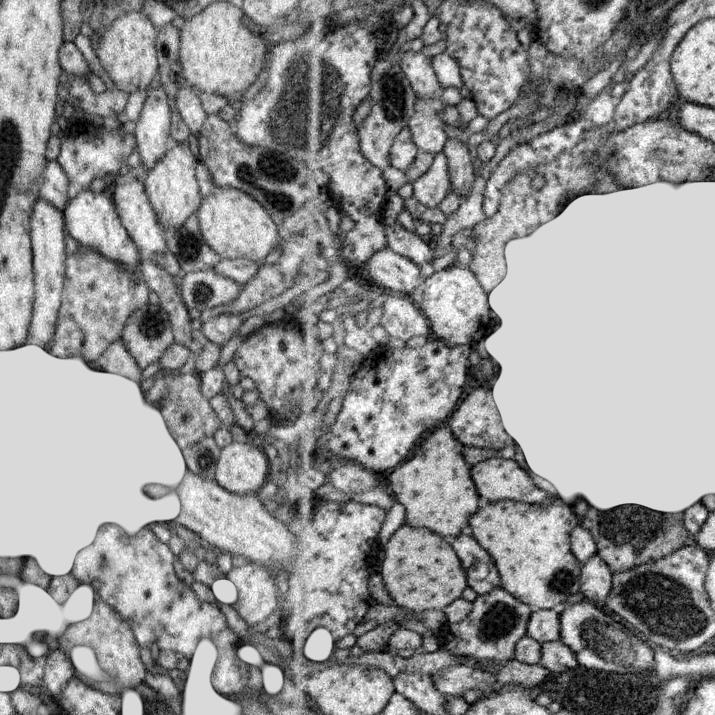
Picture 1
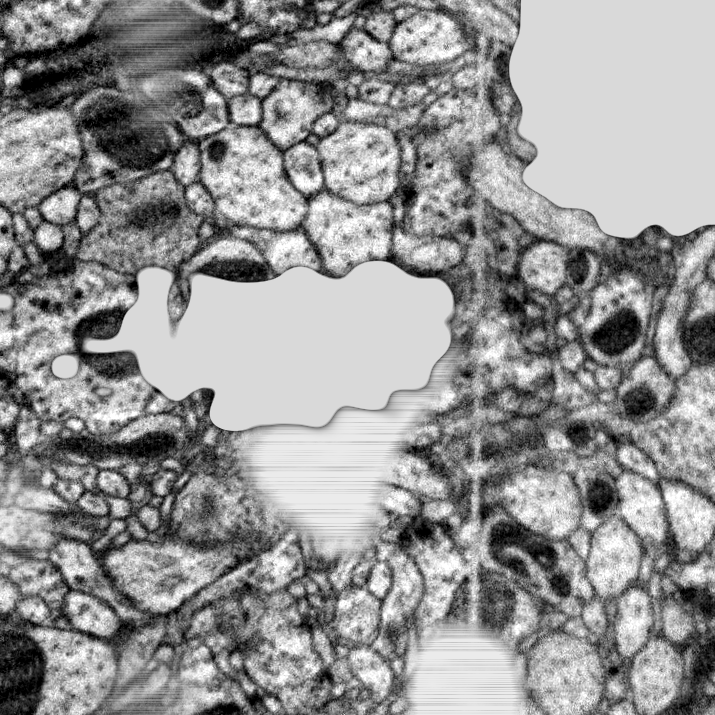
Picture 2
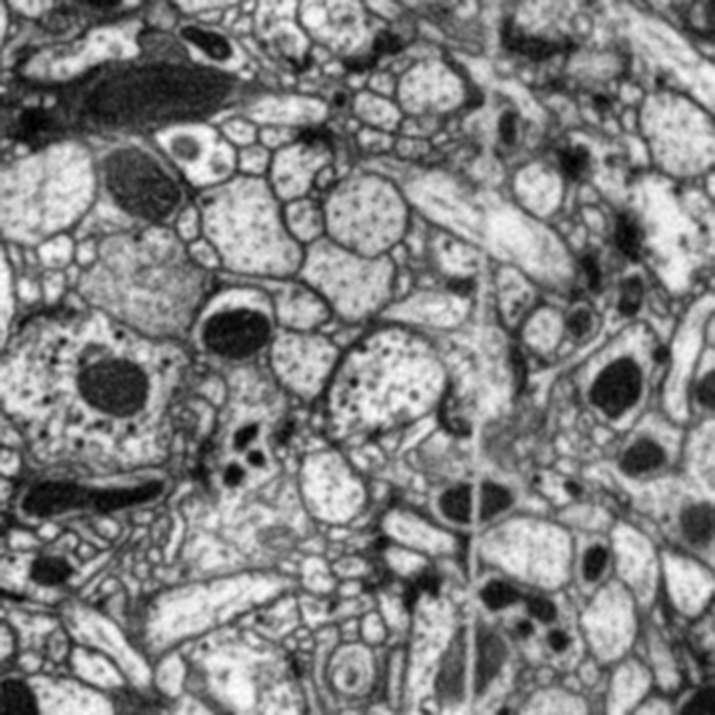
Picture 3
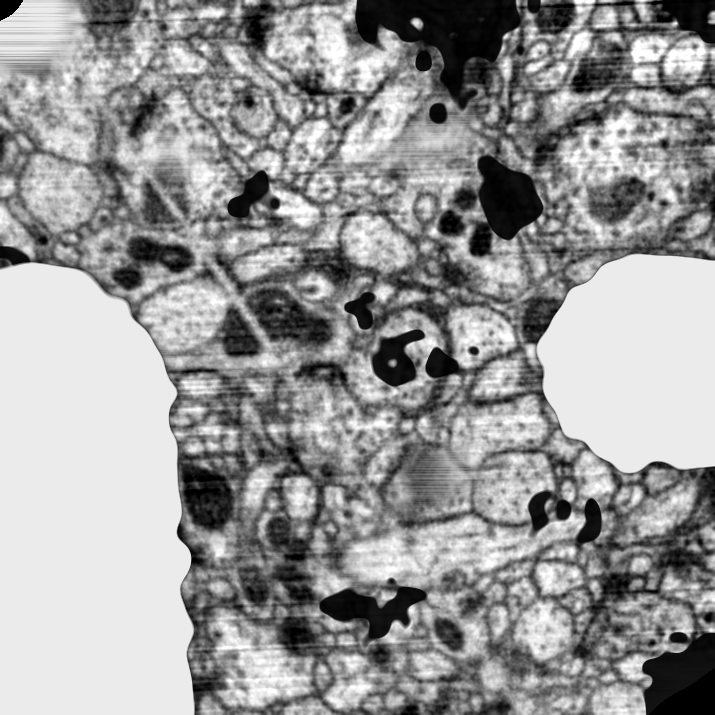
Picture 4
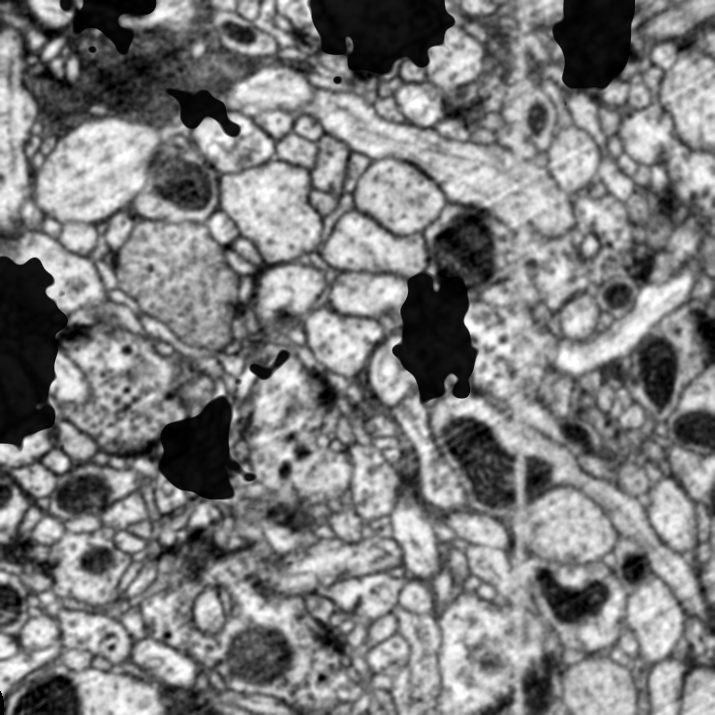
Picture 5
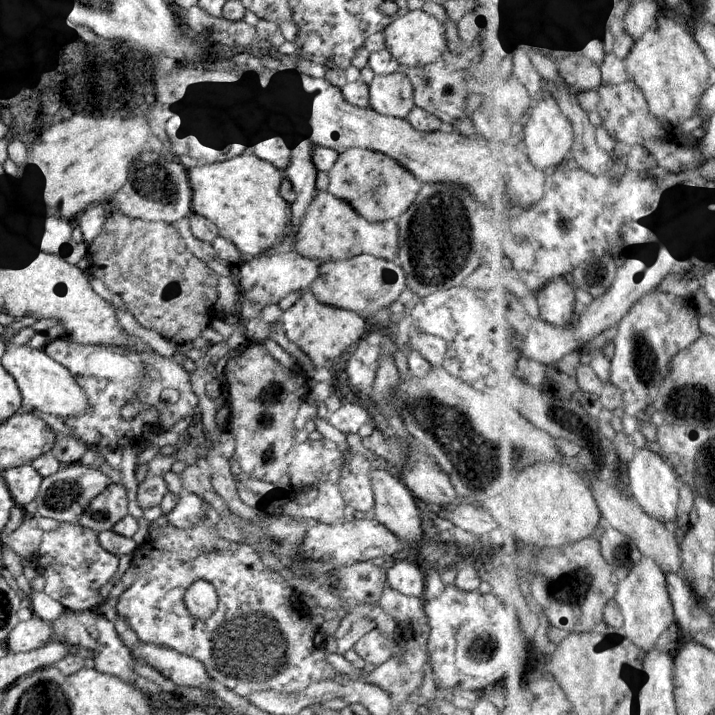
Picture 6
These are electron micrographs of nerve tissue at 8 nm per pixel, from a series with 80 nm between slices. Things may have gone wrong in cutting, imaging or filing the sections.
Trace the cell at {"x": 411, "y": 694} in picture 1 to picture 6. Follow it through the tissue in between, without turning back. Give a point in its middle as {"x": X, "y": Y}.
{"x": 392, "y": 94}

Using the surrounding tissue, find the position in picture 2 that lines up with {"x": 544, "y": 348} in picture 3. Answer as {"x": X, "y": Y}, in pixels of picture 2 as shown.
{"x": 542, "y": 294}

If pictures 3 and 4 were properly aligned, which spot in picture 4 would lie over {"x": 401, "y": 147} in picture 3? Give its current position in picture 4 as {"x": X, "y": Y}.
{"x": 525, "y": 565}

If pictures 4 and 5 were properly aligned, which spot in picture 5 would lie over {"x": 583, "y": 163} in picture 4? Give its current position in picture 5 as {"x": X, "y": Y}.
{"x": 157, "y": 423}

